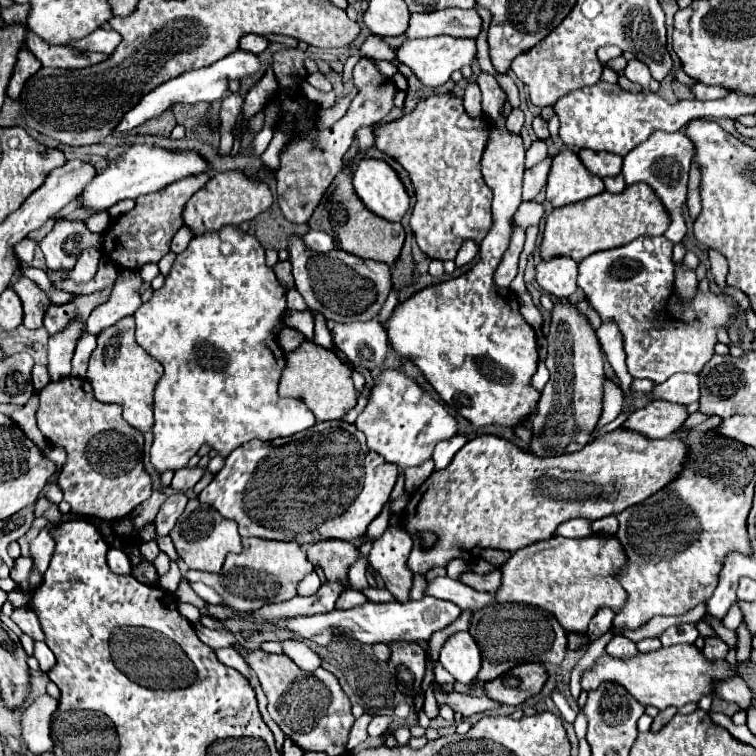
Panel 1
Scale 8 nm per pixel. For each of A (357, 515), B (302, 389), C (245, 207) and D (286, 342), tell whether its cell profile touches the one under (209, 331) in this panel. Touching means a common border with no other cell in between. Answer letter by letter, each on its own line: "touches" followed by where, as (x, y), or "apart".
A: touches (269, 440)
B: touches (293, 397)
C: touches (216, 230)
D: touches (280, 346)

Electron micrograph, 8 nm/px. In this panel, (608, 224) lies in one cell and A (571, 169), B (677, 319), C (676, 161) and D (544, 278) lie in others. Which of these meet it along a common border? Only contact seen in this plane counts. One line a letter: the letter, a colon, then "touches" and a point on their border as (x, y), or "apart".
A: touches (579, 200)
B: touches (620, 244)
C: touches (659, 200)
D: touches (562, 256)

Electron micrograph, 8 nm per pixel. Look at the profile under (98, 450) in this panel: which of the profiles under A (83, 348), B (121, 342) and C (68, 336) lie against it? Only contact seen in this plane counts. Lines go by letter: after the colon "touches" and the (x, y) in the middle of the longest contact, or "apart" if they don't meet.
A: touches (78, 377)
B: touches (115, 404)
C: touches (60, 378)

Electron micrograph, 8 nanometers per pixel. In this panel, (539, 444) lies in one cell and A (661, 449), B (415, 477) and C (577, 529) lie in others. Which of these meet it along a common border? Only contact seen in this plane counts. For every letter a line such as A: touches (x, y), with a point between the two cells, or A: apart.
A: touches (559, 455)
B: apart
C: apart

